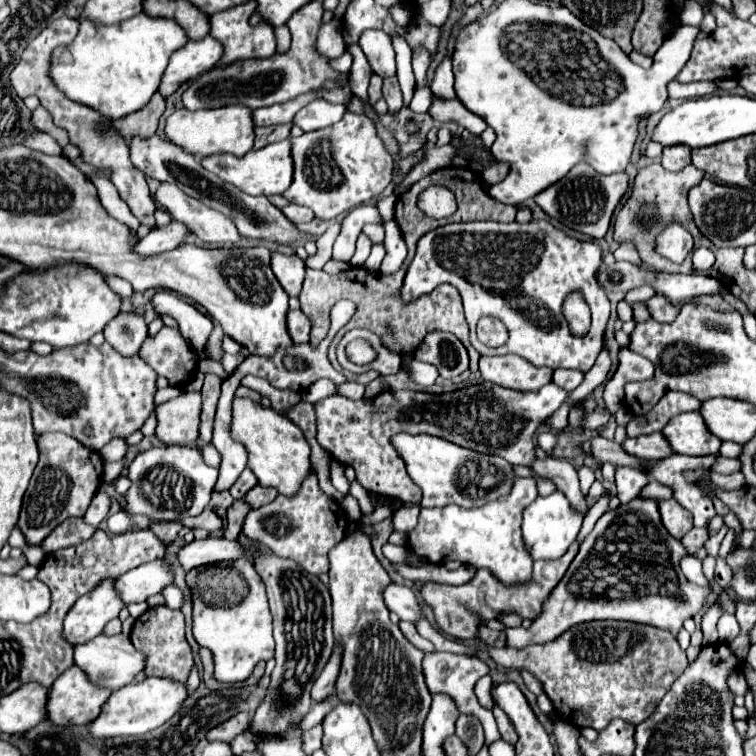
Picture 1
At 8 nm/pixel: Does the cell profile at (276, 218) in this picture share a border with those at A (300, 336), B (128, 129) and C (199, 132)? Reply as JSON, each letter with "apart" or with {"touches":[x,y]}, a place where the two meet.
{"A":"apart","B":{"touches":[142,136]},"C":{"touches":[184,150]}}

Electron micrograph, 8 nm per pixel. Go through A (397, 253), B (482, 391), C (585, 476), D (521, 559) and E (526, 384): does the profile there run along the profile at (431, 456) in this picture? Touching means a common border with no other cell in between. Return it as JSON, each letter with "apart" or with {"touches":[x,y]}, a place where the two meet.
{"A":"apart","B":{"touches":[444,439]},"C":"apart","D":{"touches":[460,506]},"E":"apart"}

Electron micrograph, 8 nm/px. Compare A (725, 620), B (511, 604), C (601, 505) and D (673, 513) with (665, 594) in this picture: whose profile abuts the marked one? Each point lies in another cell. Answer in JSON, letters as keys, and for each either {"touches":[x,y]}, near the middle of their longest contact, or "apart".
{"A":"apart","B":{"touches":[556,584]},"C":{"touches":[594,524]},"D":{"touches":[663,525]}}

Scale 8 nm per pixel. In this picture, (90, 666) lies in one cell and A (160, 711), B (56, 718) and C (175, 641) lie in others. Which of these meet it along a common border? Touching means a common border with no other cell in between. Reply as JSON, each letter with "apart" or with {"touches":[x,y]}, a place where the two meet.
{"A":{"touches":[124,685]},"B":{"touches":[90,680]},"C":{"touches":[138,651]}}

